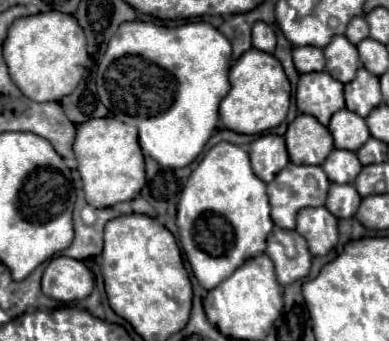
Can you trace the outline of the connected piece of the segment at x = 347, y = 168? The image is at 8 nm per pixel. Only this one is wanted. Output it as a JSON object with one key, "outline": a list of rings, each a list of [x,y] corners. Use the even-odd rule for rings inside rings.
{"outline":[[[333,149],[323,163],[323,169],[333,183],[353,183],[357,173],[361,171],[361,163],[357,161],[357,155],[353,151]]]}

